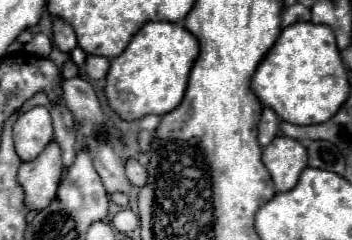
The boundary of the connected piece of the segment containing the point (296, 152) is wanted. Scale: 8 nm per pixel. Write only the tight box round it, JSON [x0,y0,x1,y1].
[263,135,307,191]

